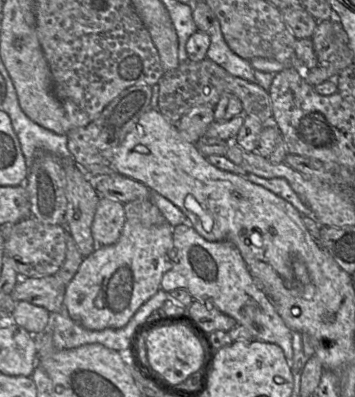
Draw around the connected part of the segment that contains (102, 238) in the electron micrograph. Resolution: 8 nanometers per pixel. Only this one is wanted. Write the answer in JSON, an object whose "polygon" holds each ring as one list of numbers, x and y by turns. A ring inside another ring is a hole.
{"polygon":[[100,197,91,231,98,246,109,246,118,241,125,224,124,204]]}

